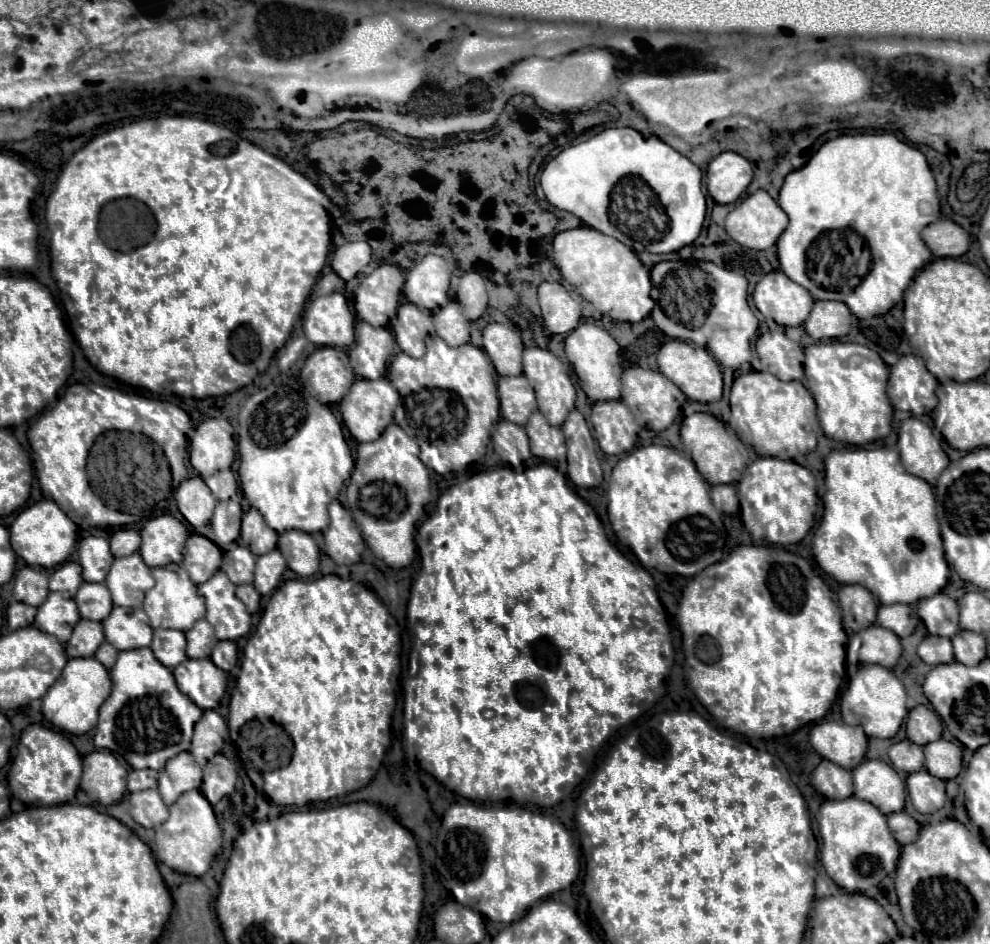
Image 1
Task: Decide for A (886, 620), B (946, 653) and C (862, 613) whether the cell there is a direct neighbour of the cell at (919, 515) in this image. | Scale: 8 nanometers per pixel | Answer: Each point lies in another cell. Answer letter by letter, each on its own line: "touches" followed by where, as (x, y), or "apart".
A: touches (896, 602)
B: apart
C: touches (865, 589)

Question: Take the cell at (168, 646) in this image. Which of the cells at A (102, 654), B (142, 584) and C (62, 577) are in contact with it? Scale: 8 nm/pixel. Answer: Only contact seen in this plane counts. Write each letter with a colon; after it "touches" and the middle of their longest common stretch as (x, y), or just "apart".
A: apart
B: apart
C: apart

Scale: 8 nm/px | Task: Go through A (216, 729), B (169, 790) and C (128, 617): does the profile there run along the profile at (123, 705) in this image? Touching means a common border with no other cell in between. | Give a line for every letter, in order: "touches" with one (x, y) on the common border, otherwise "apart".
A: touches (193, 730)
B: touches (172, 757)
C: touches (134, 648)

